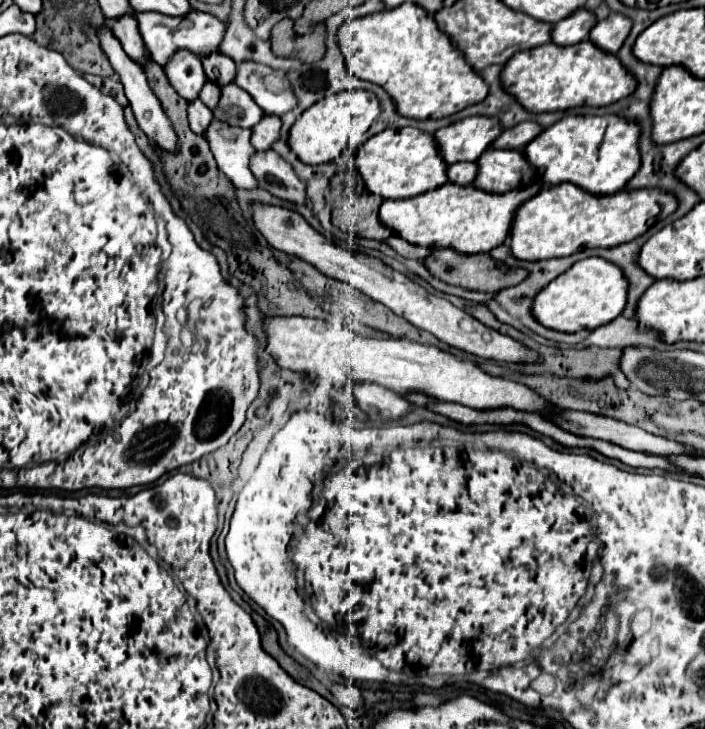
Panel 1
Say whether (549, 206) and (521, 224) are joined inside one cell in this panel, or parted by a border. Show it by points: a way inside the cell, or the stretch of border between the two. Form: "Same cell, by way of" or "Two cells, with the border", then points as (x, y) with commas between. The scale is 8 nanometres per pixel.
Same cell, by way of (537, 219)

